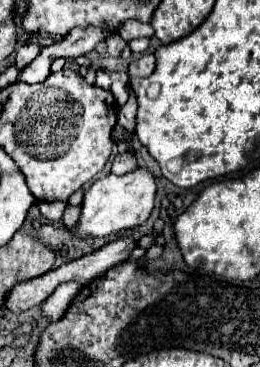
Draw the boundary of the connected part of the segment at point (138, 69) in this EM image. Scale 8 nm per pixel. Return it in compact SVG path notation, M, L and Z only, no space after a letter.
M141 55L129 65L129 77L149 77L155 69L155 57L153 55Z

